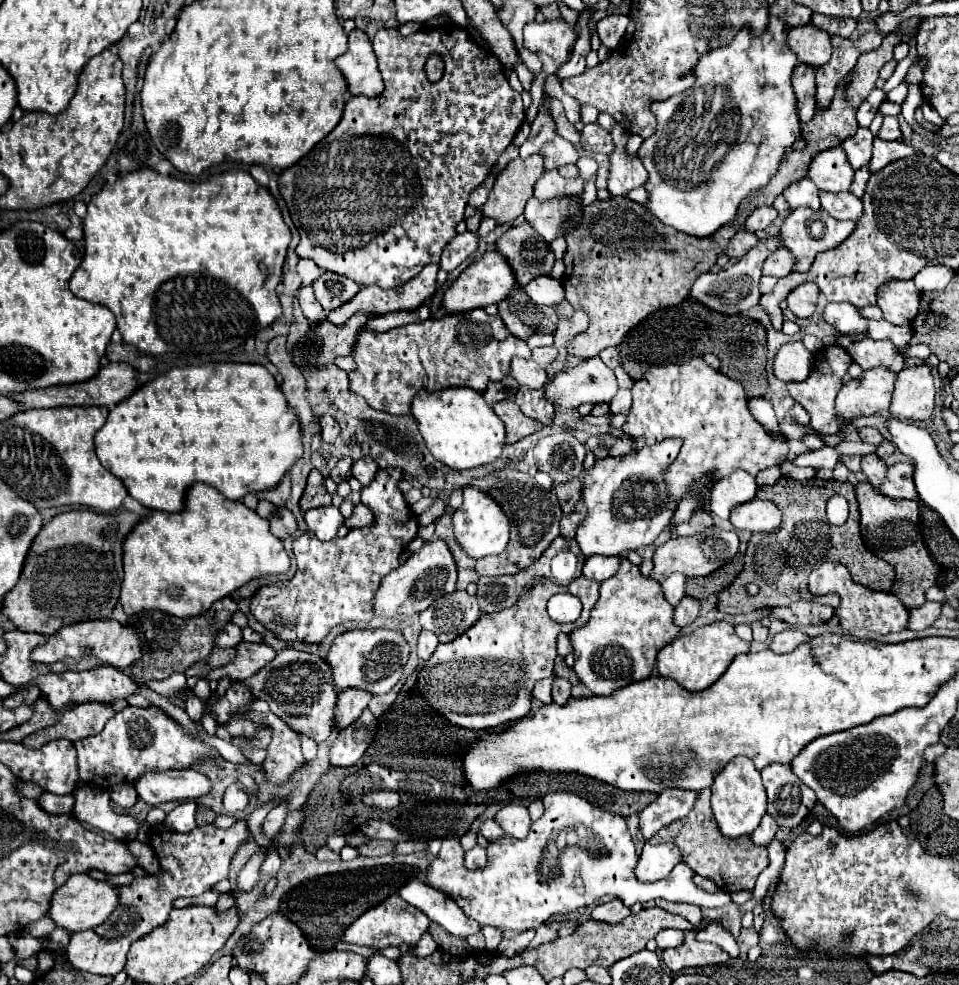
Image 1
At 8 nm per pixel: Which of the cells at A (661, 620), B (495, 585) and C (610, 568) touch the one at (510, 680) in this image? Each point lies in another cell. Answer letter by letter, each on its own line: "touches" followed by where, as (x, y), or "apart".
A: touches (590, 611)
B: touches (519, 596)
C: touches (591, 579)

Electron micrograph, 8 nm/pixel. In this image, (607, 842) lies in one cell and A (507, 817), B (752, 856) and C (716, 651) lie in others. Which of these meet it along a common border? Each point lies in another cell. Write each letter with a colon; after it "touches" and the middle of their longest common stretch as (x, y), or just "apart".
A: touches (520, 838)
B: touches (689, 867)
C: apart

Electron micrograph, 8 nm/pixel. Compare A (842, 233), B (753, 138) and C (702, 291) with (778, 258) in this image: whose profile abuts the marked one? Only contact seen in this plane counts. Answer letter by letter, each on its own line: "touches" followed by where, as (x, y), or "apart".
A: touches (792, 255)
B: apart
C: touches (767, 257)

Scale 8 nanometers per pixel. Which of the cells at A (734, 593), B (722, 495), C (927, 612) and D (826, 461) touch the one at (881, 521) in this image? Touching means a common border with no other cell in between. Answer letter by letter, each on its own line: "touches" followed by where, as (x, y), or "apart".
A: touches (867, 547)
B: apart
C: touches (918, 605)
D: apart

